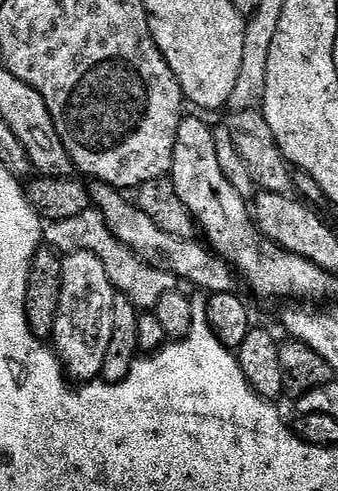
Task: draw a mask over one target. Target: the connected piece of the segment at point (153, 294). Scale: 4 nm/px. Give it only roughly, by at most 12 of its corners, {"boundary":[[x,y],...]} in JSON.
{"boundary":[[102,214],[52,221],[44,237],[63,254],[103,261],[131,302],[153,310],[176,278],[122,245]]}

